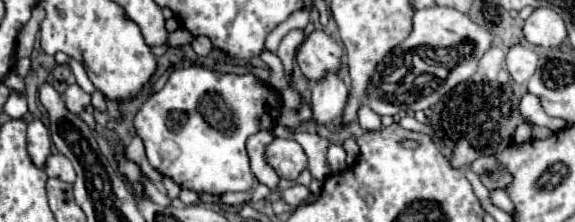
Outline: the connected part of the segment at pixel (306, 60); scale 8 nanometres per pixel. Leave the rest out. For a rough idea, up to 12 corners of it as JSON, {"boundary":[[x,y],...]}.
{"boundary":[[324,30],[308,34],[296,52],[312,82],[338,72],[342,48]]}

